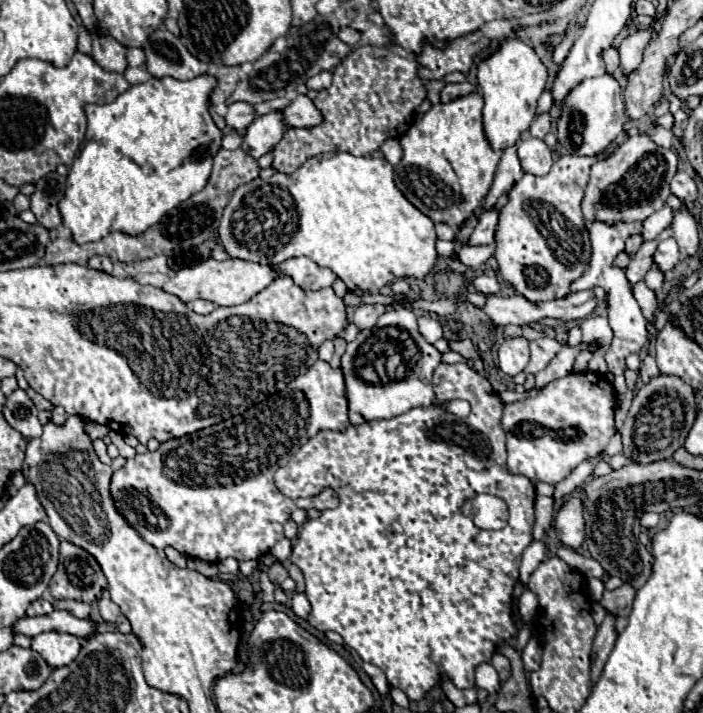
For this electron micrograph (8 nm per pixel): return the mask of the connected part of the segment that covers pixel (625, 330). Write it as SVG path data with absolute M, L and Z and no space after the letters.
M592 221L590 225L590 241L592 241L592 259L590 259L590 271L586 271L586 275L582 275L582 279L574 281L574 287L570 287L570 291L582 291L582 289L592 289L592 287L602 287L608 295L608 319L610 319L610 327L614 331L614 341L610 351L606 353L606 363L610 373L614 373L616 377L624 375L626 371L626 363L624 359L630 353L638 353L646 341L648 341L648 331L646 331L646 319L630 291L628 279L624 269L614 267L614 259L624 251L626 239L632 235L642 235L642 221L616 221L616 223L604 223L604 221Z

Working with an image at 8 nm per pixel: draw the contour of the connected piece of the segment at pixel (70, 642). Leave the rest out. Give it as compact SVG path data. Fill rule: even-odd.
M48 631L32 637L32 651L44 657L50 667L68 665L80 651L80 639L74 635Z

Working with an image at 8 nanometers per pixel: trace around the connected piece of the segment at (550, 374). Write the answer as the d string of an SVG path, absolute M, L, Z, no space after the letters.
M584 343L580 347L564 345L562 351L550 361L550 365L544 371L536 373L536 387L544 387L546 383L550 383L554 379L560 379L560 377L566 377L568 373L572 373L572 363L582 349L588 349L588 347Z

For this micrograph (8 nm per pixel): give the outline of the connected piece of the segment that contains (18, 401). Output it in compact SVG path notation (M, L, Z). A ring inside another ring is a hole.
M14 389L12 395L4 397L2 415L12 429L22 433L26 439L42 435L42 423L38 421L38 407L24 389Z

